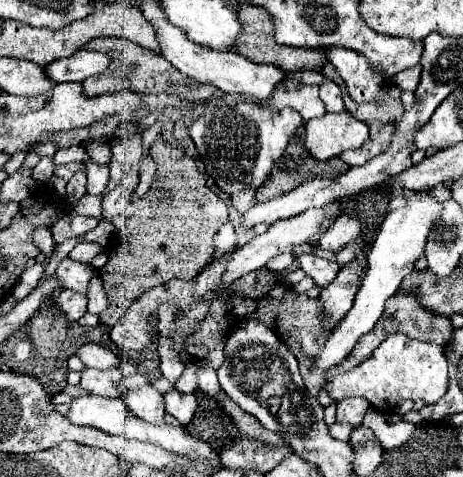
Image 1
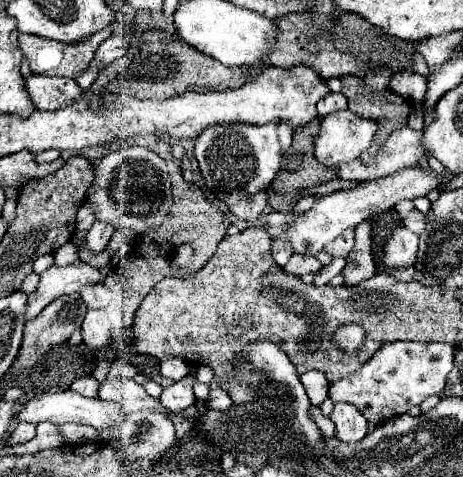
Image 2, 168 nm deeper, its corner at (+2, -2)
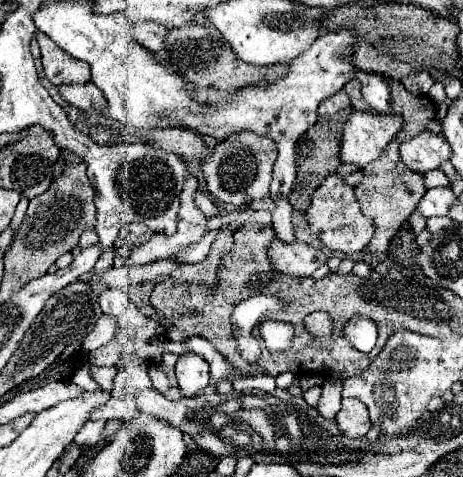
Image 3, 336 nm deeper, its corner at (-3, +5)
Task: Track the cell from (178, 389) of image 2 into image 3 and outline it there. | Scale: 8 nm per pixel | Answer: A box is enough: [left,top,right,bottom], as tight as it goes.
[175,354,209,398]

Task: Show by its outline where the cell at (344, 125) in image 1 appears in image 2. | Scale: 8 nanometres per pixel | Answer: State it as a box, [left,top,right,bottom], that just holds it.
[314,109,376,167]

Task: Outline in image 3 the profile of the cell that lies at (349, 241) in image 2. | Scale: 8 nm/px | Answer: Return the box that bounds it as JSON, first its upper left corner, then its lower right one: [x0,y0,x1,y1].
[307,174,373,254]

